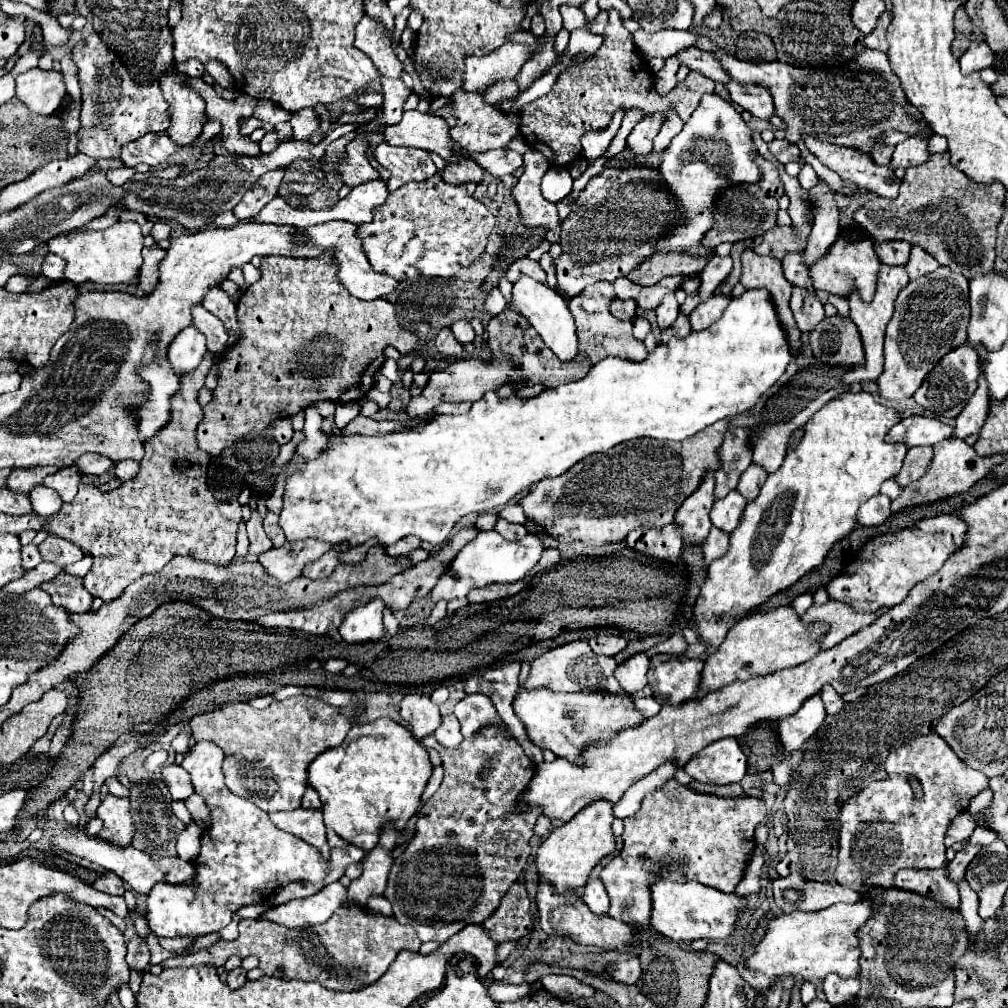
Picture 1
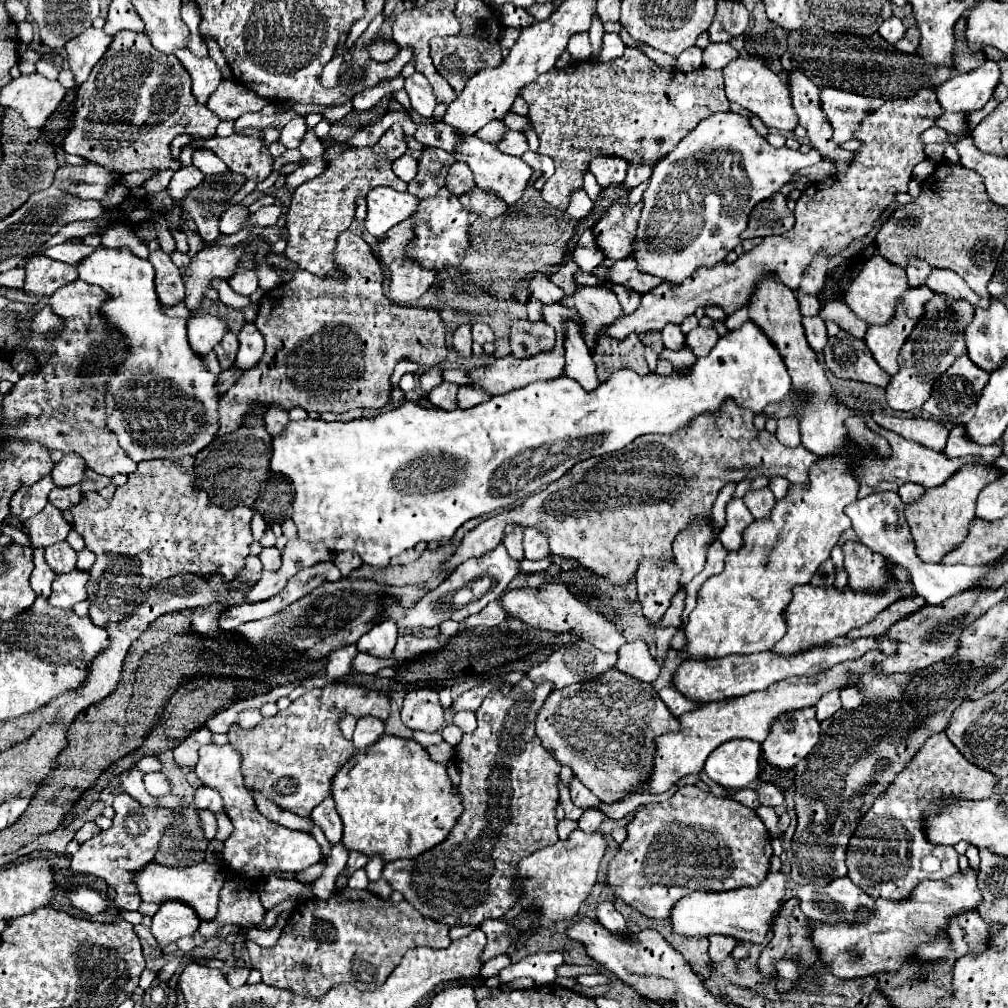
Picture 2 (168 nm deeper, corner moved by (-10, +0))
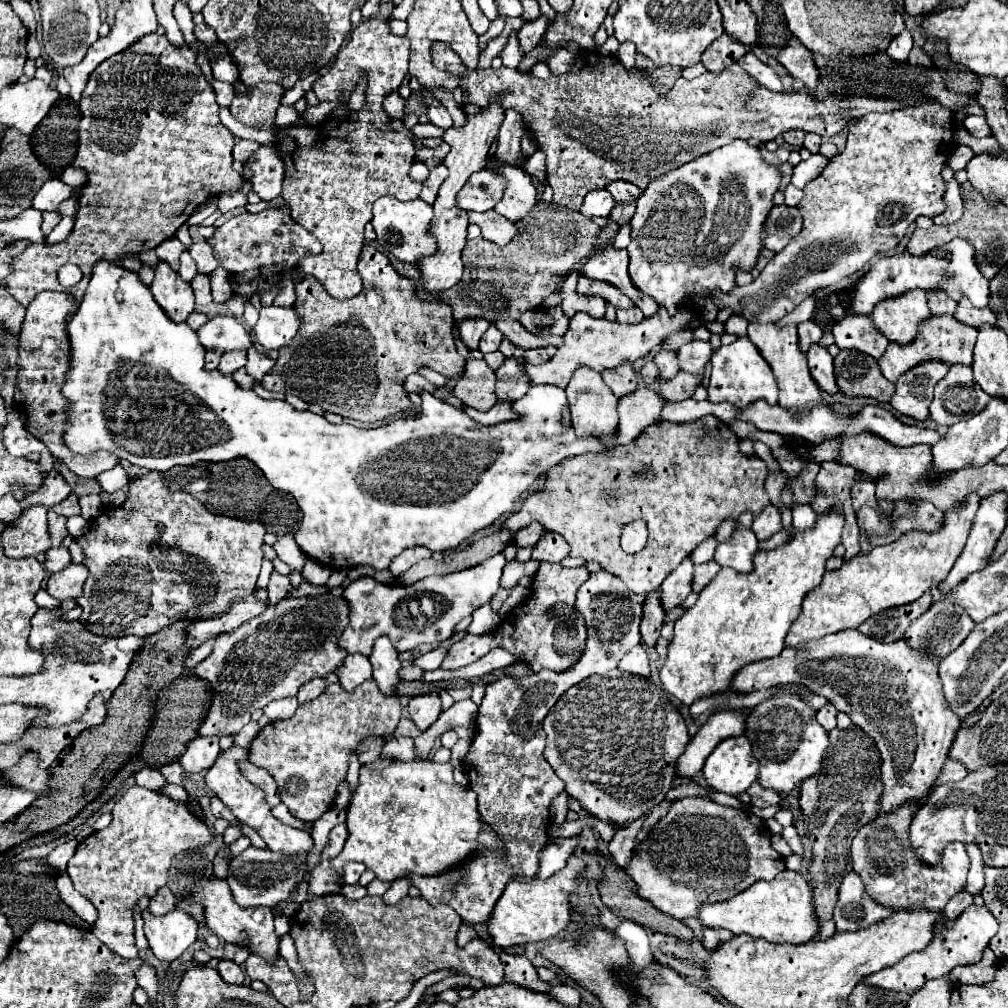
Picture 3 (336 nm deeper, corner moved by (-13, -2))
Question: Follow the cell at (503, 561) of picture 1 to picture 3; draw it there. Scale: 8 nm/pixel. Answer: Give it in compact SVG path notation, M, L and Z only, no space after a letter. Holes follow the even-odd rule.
M498 553L478 567L454 575L432 575L410 587L384 585L372 577L360 577L344 589L344 597L350 601L350 623L342 633L340 647L348 653L370 655L374 639L380 635L388 635L398 651L416 649L420 643L442 643L454 633L454 625L462 617L472 615L478 607L492 601L500 589L504 565L506 557Z

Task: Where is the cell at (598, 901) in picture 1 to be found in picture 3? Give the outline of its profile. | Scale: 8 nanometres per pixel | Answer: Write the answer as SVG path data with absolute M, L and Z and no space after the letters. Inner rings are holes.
M624 919L624 921L614 929L614 935L626 943L626 951L628 951L630 963L632 963L636 969L646 967L646 965L654 959L654 955L650 953L650 947L648 947L648 935L646 935L644 927L638 925L636 921Z

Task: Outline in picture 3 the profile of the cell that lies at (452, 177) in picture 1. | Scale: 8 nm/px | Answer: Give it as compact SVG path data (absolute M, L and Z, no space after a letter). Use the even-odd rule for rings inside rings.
M494 209L484 213L468 211L468 217L470 217L470 223L476 223L482 229L482 237L496 245L506 245L516 235L516 225L510 219L498 215Z

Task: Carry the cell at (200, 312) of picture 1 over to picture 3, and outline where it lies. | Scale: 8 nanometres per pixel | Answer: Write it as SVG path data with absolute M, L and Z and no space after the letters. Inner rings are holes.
M240 349L240 351L226 351L220 359L220 365L218 365L218 371L222 371L224 375L232 375L234 371L238 371L240 367L246 365L246 351Z

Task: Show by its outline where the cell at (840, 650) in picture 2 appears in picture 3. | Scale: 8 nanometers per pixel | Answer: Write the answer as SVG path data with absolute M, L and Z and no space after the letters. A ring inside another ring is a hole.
M846 629L814 643L802 643L802 647L784 649L778 657L744 665L732 677L730 689L750 693L782 683L802 683L824 695L874 739L882 755L884 795L880 813L890 813L904 801L920 799L934 785L950 743L962 725L944 697L938 665L928 655L912 649L906 639L882 643L856 629Z

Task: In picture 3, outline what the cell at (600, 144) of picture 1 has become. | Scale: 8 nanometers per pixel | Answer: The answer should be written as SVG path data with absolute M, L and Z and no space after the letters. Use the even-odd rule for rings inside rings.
M612 181L608 187L606 187L606 191L616 199L616 201L632 201L632 199L638 199L640 195L642 195L642 191L636 187L636 185L632 185L630 181Z

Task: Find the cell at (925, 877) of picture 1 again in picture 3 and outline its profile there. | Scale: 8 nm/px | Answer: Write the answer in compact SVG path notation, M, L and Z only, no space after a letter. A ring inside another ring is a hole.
M986 947L982 959L978 963L970 963L970 965L962 965L962 967L954 967L948 973L948 979L954 983L988 983L988 979L994 977L994 971L998 969L998 957L992 953L990 947Z

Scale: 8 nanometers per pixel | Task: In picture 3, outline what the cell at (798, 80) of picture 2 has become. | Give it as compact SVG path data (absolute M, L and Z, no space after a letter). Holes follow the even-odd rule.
M790 39L788 45L780 51L780 63L786 67L786 71L804 83L804 91L808 95L816 95L818 85L818 69L812 61L812 53L798 43L798 39Z

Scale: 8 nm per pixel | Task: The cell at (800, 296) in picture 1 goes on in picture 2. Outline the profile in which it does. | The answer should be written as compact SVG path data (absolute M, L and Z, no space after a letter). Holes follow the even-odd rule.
M803 317L803 327L807 335L807 343L815 353L821 353L827 345L827 329L821 317Z

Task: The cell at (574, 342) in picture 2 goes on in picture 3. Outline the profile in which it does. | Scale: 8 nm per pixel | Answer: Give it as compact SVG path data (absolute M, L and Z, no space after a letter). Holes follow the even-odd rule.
M582 365L574 371L572 381L566 387L568 399L570 399L570 411L572 411L572 423L578 431L578 435L594 435L600 437L602 443L610 443L610 447L614 445L614 431L618 425L618 399L616 395L610 391L610 387L602 381L598 371L592 371L590 367Z

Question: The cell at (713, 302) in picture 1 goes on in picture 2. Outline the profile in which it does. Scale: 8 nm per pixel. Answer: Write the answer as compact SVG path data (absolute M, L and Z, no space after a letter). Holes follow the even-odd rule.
M697 327L693 329L687 337L685 337L685 345L693 351L695 357L705 357L707 351L711 351L717 343L717 331L711 327L711 329L703 329L703 327Z

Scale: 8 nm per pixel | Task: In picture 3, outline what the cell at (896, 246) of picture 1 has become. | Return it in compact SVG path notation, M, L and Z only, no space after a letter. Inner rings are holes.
M928 289L926 291L926 299L928 299L928 307L932 313L950 313L954 315L956 309L956 301L948 297L948 293L940 293L940 289Z

